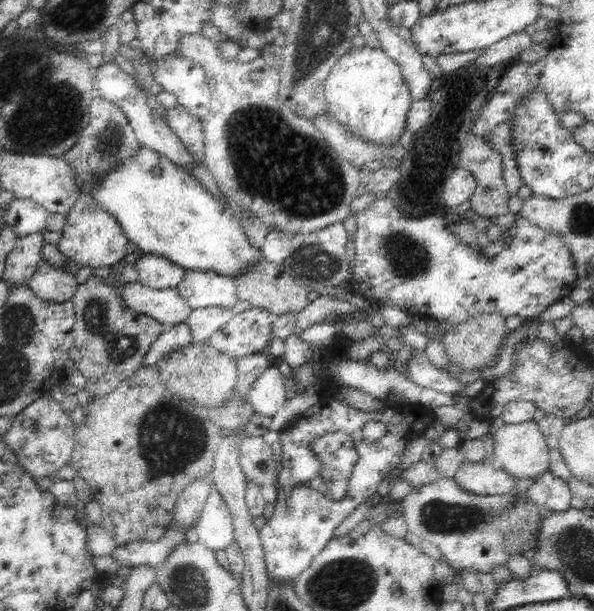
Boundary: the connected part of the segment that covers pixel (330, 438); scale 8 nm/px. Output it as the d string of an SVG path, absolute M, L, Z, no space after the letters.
M337 430L328 432L314 438L310 449L322 461L320 474L311 482L313 489L335 502L342 500L358 458L351 436Z

